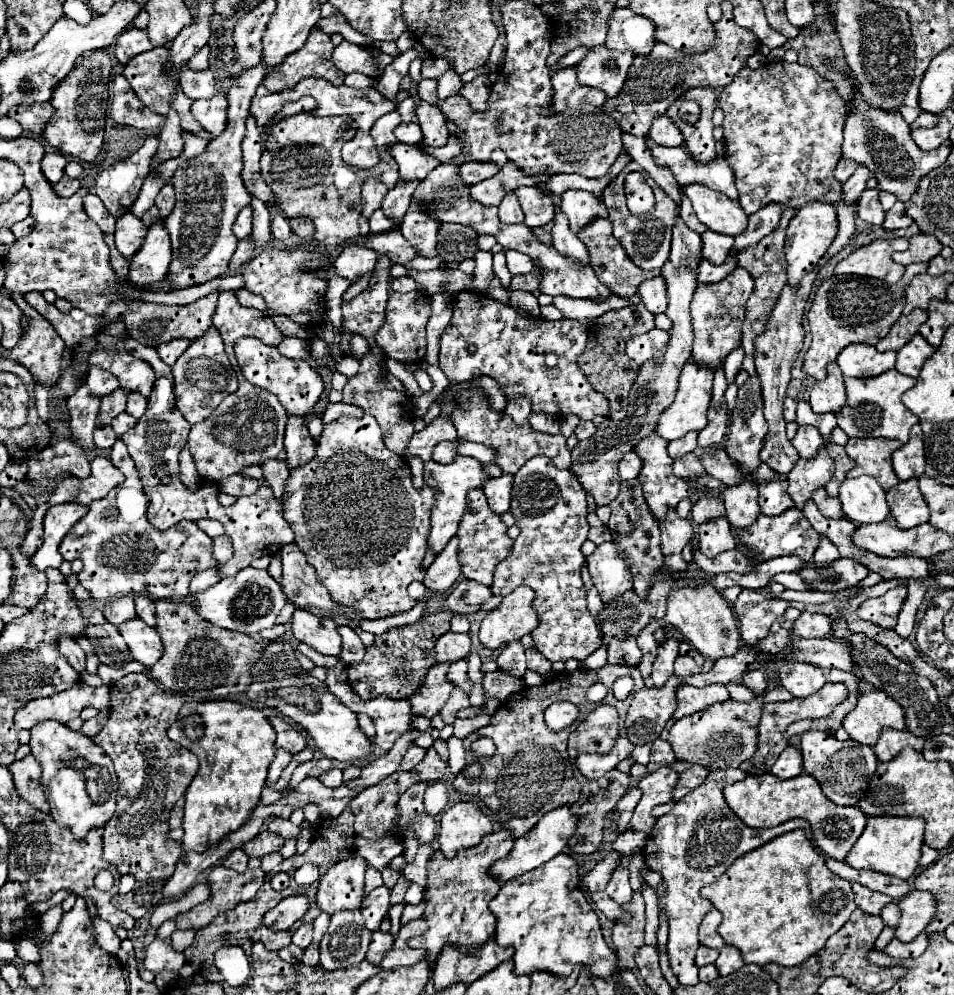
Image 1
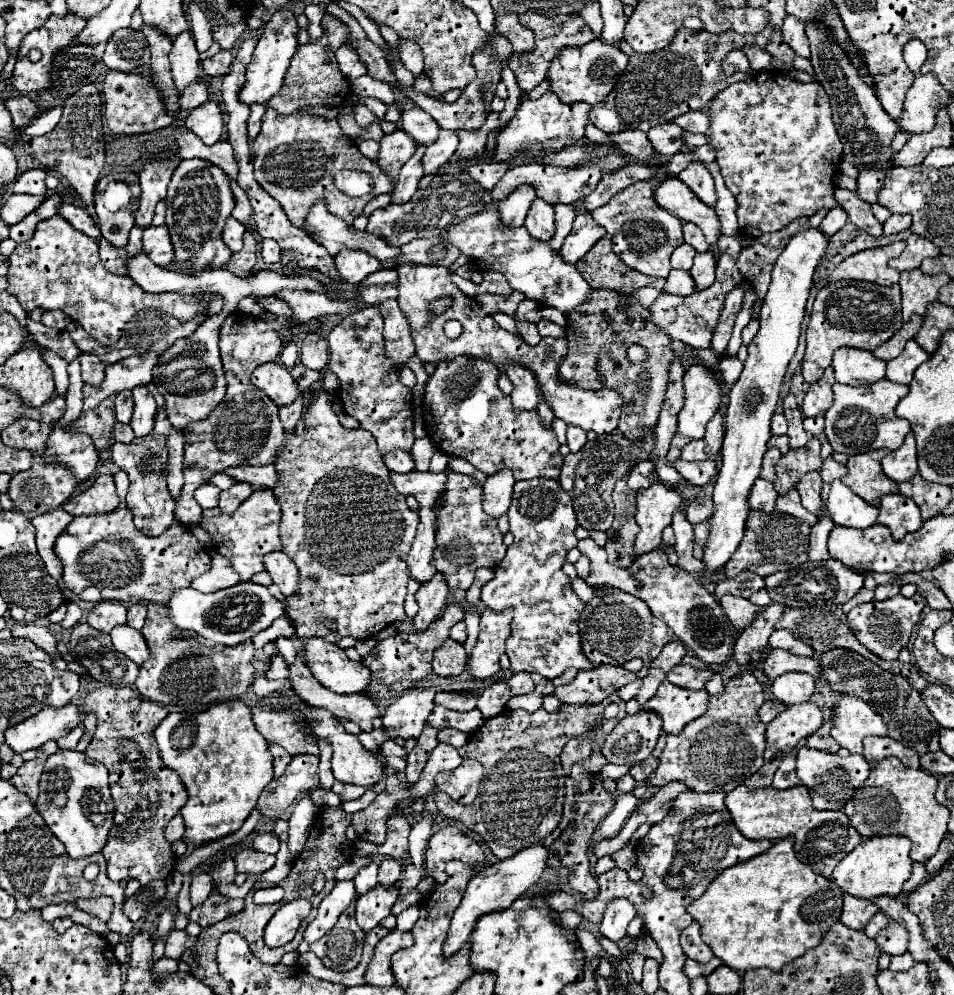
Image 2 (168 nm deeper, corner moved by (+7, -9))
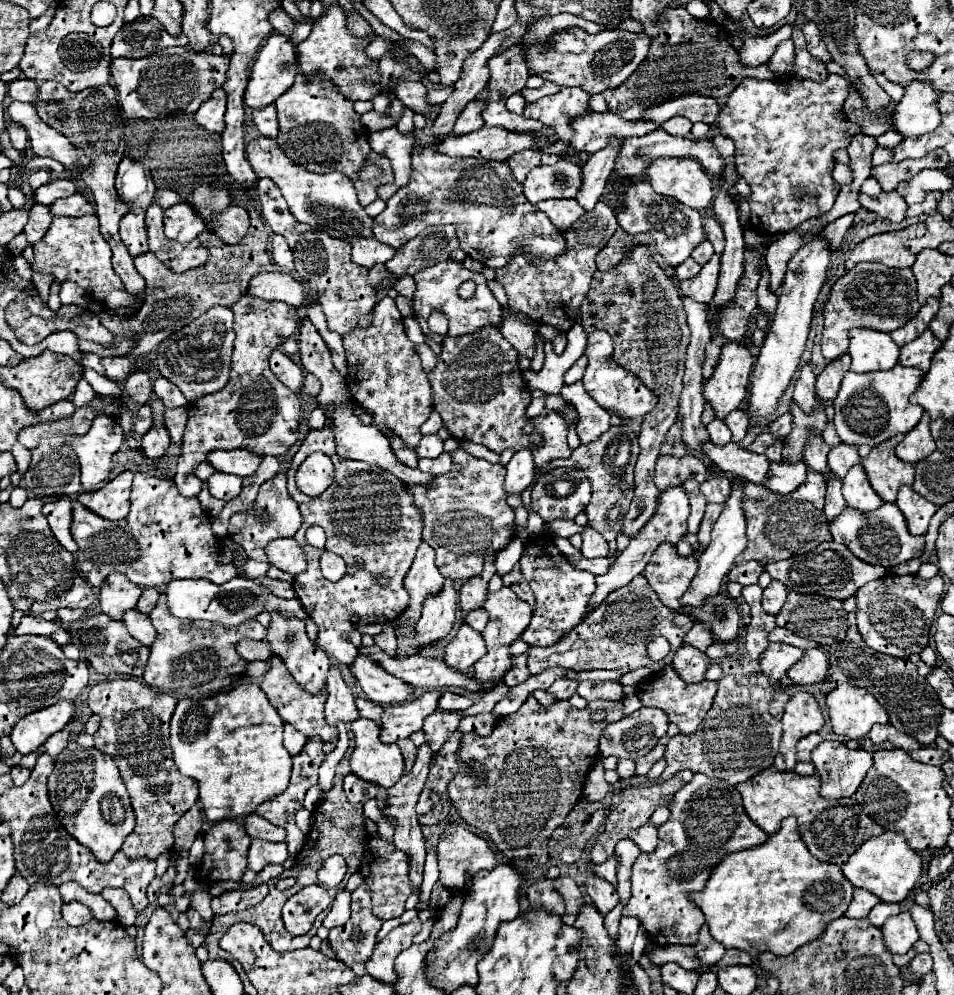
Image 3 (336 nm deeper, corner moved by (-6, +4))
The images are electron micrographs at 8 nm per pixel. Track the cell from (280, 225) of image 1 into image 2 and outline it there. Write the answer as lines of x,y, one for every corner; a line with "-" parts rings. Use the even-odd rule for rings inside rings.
264,239
262,241
262,257
264,257
266,263
280,261
280,257
282,257
280,245
276,245
276,241
272,241
272,239

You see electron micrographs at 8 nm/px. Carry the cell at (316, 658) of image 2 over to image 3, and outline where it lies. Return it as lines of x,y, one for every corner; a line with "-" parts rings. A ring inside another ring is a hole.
357,656
351,666
351,674
357,678
357,682
361,682
367,698
379,706
403,704
413,696
411,684
387,674
369,656

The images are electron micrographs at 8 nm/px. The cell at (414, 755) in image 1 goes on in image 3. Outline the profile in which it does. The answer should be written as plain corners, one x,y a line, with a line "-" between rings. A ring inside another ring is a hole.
427,744
419,746
419,754
417,754
417,760
415,760
415,766
411,772
403,774
401,780
387,790
387,804
383,808
383,814
387,818
393,818
395,820
395,846
399,850
403,850
409,860
411,860
411,872
409,872
409,880
411,880
411,886
413,890
419,890
421,888
421,880
423,880
423,864
425,864
425,838
423,838
423,832
421,832
421,826
417,822
417,814
415,814
415,804
417,804
417,798
425,786
425,780
429,776
429,764
433,760
433,752
429,750

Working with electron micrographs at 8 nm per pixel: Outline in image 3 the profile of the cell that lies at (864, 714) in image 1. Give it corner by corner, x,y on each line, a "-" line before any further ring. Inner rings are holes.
839,684
827,694
825,702
833,732
847,740
859,740
875,722
885,724
889,720
885,708
867,690
849,684

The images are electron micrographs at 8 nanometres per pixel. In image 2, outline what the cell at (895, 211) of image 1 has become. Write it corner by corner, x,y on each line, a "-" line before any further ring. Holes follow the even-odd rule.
890,215
890,219
884,223
884,235
894,235
900,231
910,229
912,217
910,215

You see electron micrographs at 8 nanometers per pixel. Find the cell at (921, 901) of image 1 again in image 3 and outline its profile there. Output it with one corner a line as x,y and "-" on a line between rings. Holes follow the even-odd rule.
905,910
897,916
891,916
883,926
883,940
885,940
885,948
891,954
905,954
919,938
919,932
913,924
911,914

